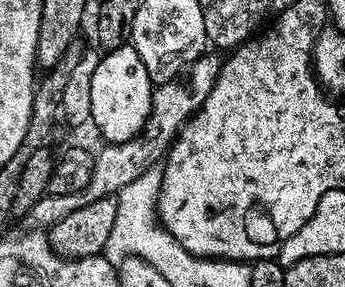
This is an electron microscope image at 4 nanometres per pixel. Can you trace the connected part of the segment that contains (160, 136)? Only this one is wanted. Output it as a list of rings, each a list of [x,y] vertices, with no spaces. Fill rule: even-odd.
[[[203,53],[195,63],[190,64],[188,74],[185,77],[179,77],[170,83],[160,83],[155,86],[148,121],[142,127],[139,135],[135,135],[133,139],[123,143],[106,143],[102,145],[102,148],[97,148],[94,168],[92,169],[92,181],[88,181],[88,185],[84,185],[81,193],[78,195],[76,193],[68,193],[67,195],[47,194],[45,199],[36,201],[36,205],[32,205],[28,216],[29,222],[34,222],[31,223],[34,225],[42,225],[38,223],[51,225],[60,221],[62,217],[66,217],[68,213],[72,213],[73,210],[88,205],[89,202],[94,202],[98,198],[117,196],[118,191],[124,189],[124,185],[136,181],[136,177],[140,177],[140,173],[144,173],[148,168],[155,166],[170,150],[174,136],[202,108],[208,93],[212,93],[212,85],[220,73],[223,60],[210,54],[214,53]]]

